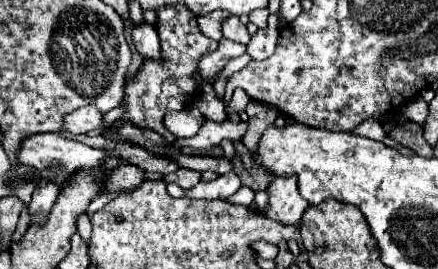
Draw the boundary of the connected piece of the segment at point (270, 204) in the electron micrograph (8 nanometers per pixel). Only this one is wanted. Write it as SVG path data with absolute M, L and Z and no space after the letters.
M277 177L269 189L267 189L269 201L267 201L267 209L263 211L269 219L283 223L283 225L295 225L301 221L301 215L305 213L305 209L309 207L305 203L305 199L299 195L299 187L297 187L297 179L289 177Z

